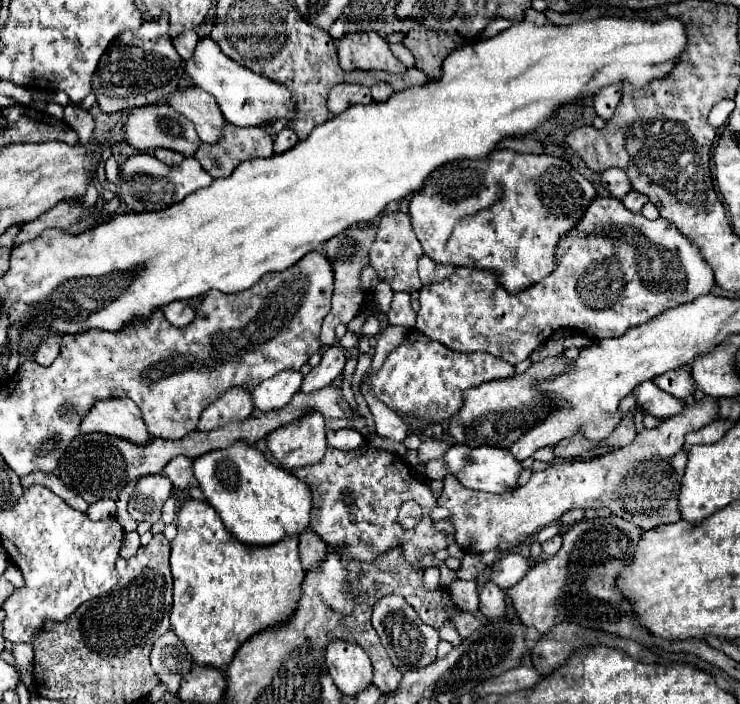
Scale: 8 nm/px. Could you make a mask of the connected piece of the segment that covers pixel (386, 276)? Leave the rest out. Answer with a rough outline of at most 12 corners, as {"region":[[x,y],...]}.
{"region":[[404,211],[386,213],[370,265],[394,291],[422,289],[424,255]]}

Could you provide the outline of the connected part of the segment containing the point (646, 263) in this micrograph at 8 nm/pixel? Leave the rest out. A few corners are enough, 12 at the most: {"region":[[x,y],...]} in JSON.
{"region":[[596,197],[558,269],[458,267],[416,329],[516,365],[558,329],[620,337],[708,295],[670,221]]}

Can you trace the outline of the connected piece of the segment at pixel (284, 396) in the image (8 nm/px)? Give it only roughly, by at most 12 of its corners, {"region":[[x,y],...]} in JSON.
{"region":[[282,371],[252,391],[254,409],[282,409],[304,375]]}

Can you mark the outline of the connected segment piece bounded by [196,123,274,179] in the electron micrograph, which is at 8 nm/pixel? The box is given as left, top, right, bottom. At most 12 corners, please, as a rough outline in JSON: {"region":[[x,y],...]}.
{"region":[[226,123],[216,145],[202,143],[196,159],[214,179],[238,163],[272,157],[262,127]]}

